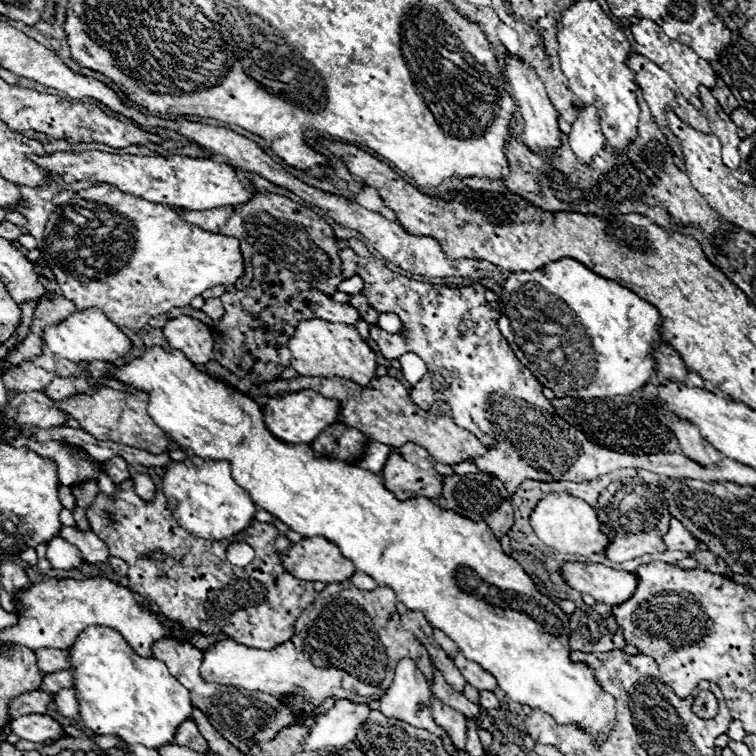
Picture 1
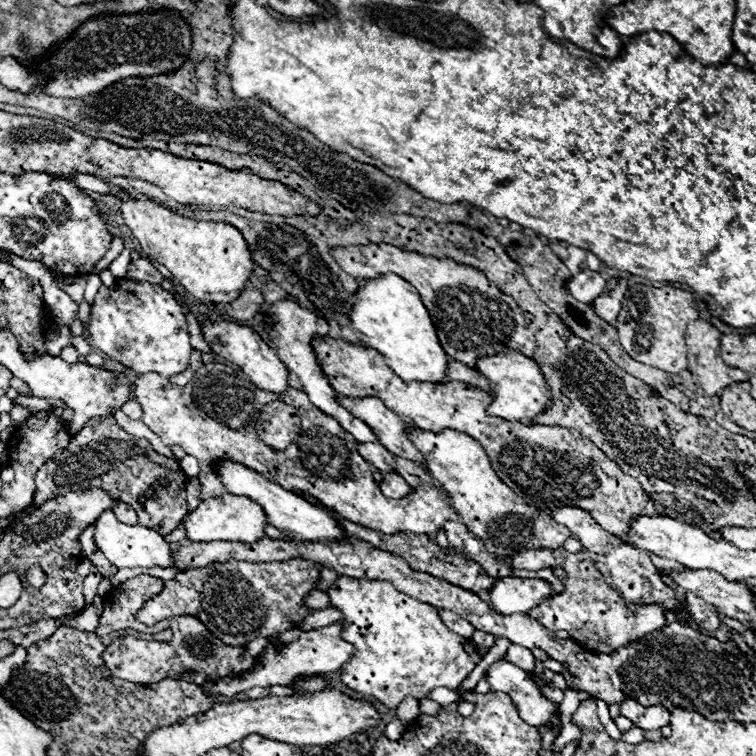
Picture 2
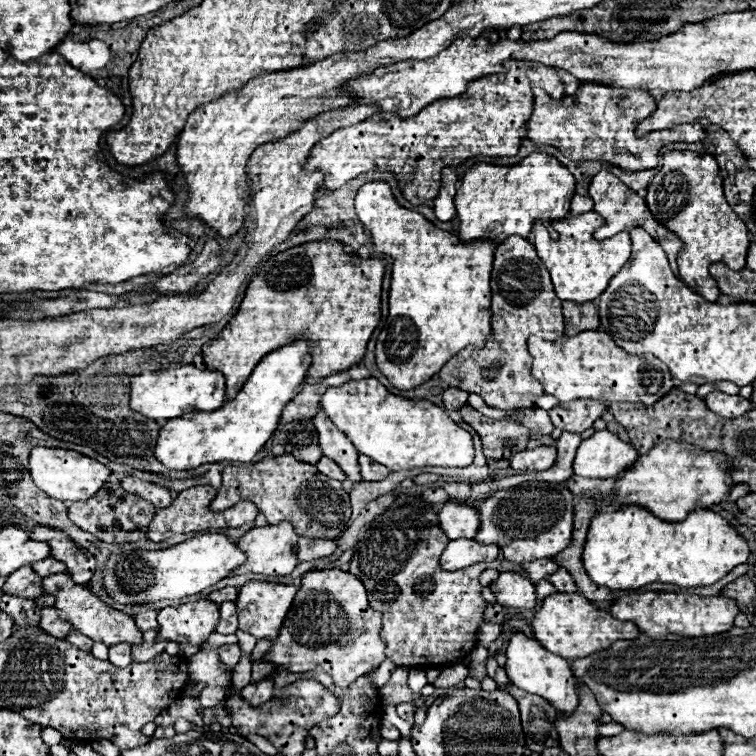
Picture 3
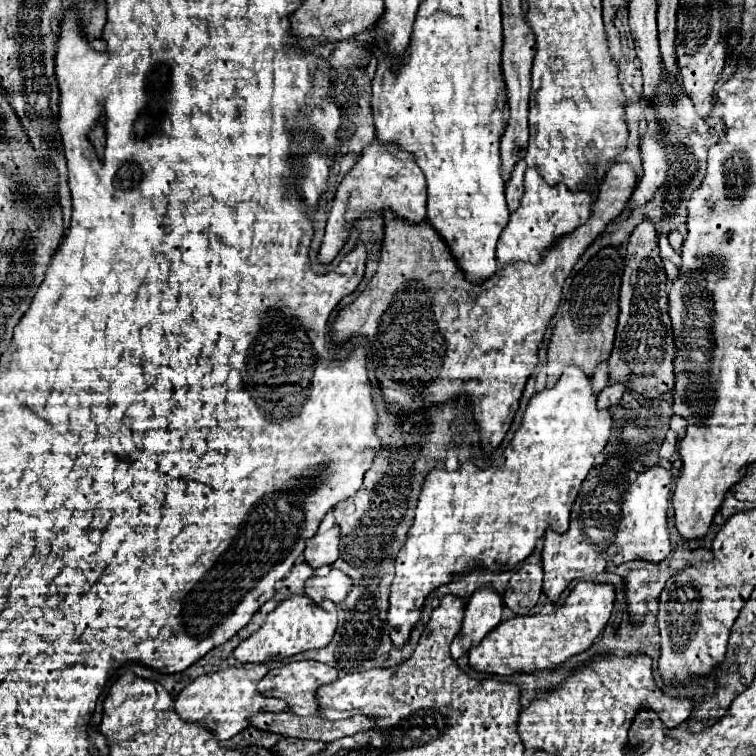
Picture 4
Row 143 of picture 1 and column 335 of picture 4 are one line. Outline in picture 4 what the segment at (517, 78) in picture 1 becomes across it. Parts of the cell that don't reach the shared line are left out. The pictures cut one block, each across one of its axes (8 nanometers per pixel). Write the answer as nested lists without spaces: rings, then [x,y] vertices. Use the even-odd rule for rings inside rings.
[[[334,526],[328,532],[316,534],[306,542],[304,560],[312,568],[320,568],[326,564],[334,564],[340,554],[340,528]]]

